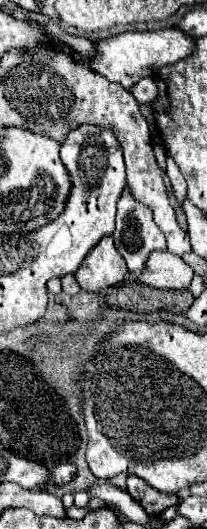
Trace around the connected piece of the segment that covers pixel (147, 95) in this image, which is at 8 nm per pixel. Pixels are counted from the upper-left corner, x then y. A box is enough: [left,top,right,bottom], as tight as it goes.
[131,78,157,104]

